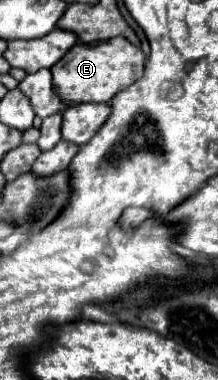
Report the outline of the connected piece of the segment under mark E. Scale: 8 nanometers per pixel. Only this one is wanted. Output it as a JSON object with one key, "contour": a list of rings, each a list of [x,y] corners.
{"contour":[[[111,38],[97,44],[75,44],[67,56],[51,68],[53,90],[71,104],[81,102],[109,102],[121,88],[127,88],[143,76],[145,54],[125,38]]]}

